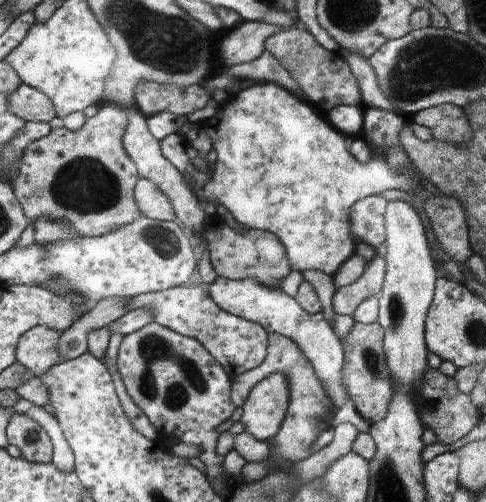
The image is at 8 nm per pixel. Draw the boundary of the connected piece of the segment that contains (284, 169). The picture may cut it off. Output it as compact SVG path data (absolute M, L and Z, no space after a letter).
M255 83L251 84L248 88L241 89L229 98L227 102L219 105L217 112L203 124L202 128L207 133L209 140L211 140L212 148L217 152L216 164L209 166L207 160L187 142L186 137L177 132L167 135L160 141L163 156L165 156L184 177L189 177L197 198L201 197L201 200L209 202L209 204L214 207L215 204L221 204L221 206L224 206L229 211L229 214L231 214L239 225L249 230L263 230L263 232L271 232L273 236L277 236L277 239L283 244L288 254L288 261L293 271L303 272L315 270L323 272L331 278L340 271L340 268L355 254L355 239L352 235L352 209L353 204L356 204L357 200L361 200L361 198L366 198L367 196L383 194L385 190L389 189L400 190L408 192L415 197L423 196L423 198L425 198L423 182L426 181L426 179L410 161L407 162L407 166L392 168L389 160L387 160L387 152L385 152L385 150L377 150L377 148L374 147L372 147L371 160L367 160L367 164L365 164L364 161L357 160L351 152L349 137L347 135L337 130L337 128L326 119L326 116L314 108L310 102L299 99L299 96L294 95L293 92L277 83Z

